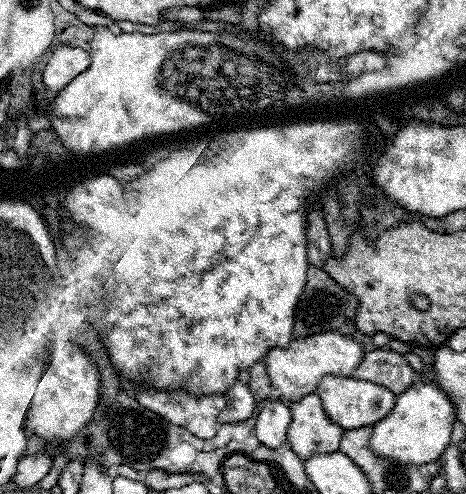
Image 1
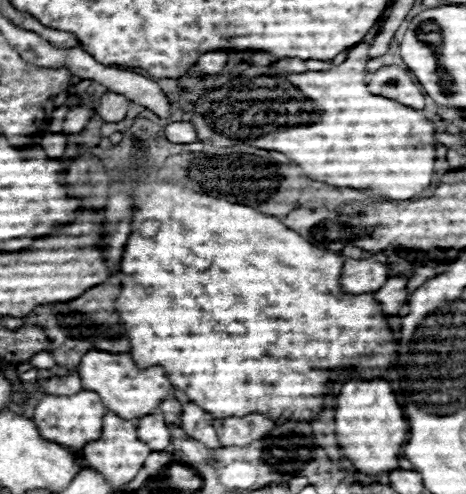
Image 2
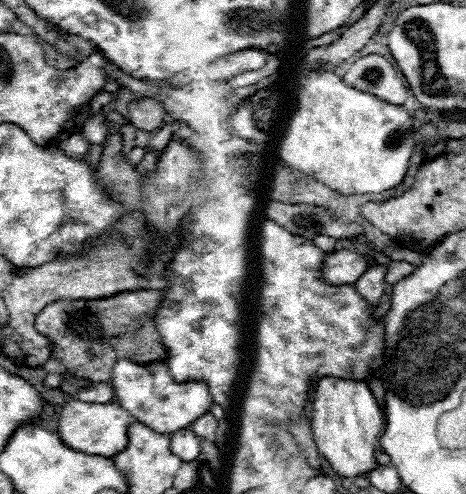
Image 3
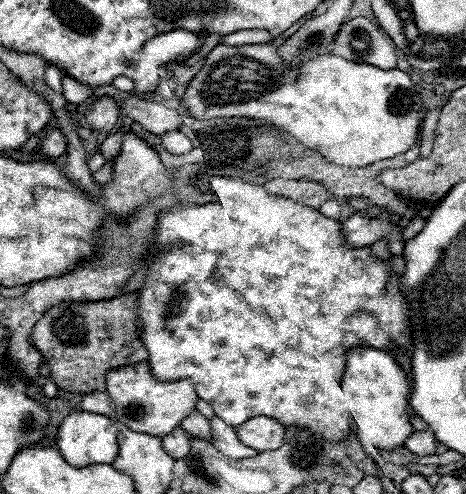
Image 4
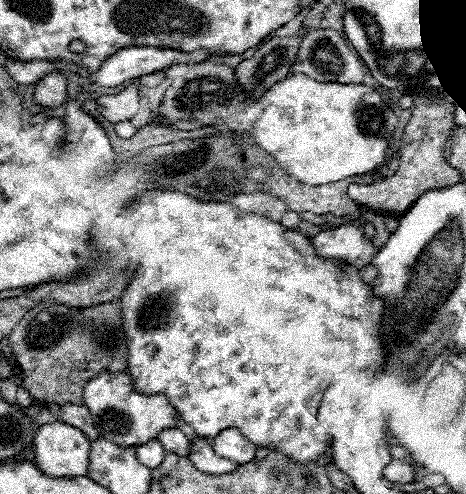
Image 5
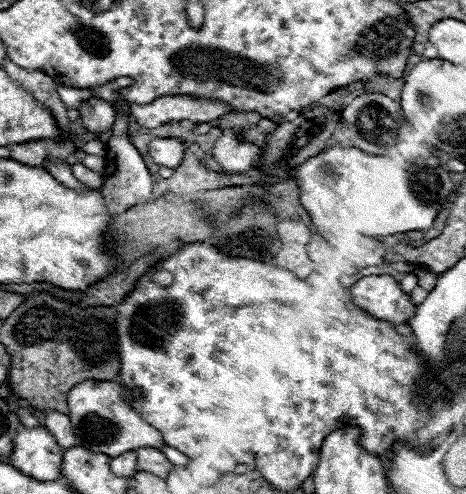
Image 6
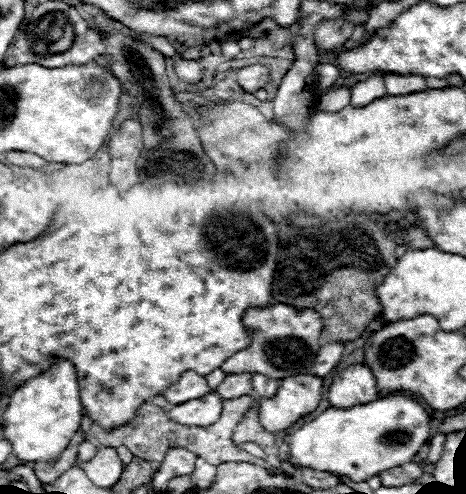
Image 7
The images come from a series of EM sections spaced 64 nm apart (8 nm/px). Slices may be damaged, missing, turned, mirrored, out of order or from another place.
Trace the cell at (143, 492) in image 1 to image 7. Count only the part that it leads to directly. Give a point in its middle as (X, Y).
(104, 470)

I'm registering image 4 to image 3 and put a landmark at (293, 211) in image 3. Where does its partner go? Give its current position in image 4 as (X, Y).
(297, 186)

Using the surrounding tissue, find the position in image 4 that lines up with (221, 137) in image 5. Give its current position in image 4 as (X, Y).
(256, 123)

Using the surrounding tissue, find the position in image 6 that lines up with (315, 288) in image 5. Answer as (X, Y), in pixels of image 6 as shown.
(343, 340)

